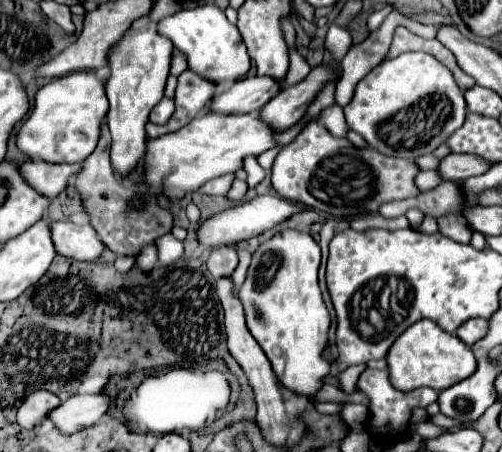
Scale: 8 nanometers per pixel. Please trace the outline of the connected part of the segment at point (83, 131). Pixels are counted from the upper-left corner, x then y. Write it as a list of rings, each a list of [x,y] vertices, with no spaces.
[[[78,71],[52,79],[38,89],[32,111],[20,123],[16,147],[30,159],[48,163],[82,163],[98,143],[100,123],[108,113],[108,99],[102,81],[94,71]]]

